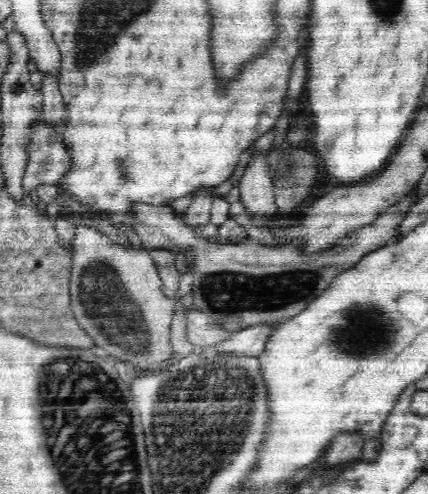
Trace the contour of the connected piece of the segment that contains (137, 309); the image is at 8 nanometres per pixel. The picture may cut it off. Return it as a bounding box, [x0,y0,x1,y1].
[71,221,178,371]

